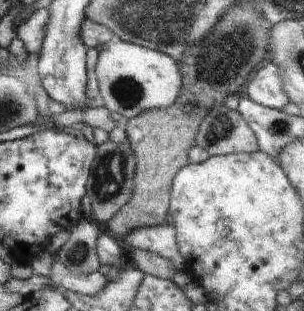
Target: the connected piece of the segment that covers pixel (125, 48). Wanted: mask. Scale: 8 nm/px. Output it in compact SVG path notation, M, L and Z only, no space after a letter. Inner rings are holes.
M118 38L99 52L95 73L105 107L110 112L119 112L123 121L130 120L145 110L169 107L184 86L180 67L173 58Z

